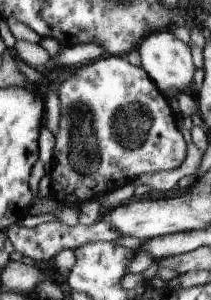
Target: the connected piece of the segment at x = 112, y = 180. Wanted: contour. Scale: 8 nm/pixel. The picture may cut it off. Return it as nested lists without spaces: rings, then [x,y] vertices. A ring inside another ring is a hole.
[[[104,56],[77,67],[73,75],[57,86],[57,96],[60,103],[58,129],[47,173],[49,192],[57,203],[65,207],[81,206],[87,201],[96,201],[123,184],[134,184],[143,174],[168,172],[182,166],[187,148],[175,114],[142,68],[132,66],[124,56]]]

